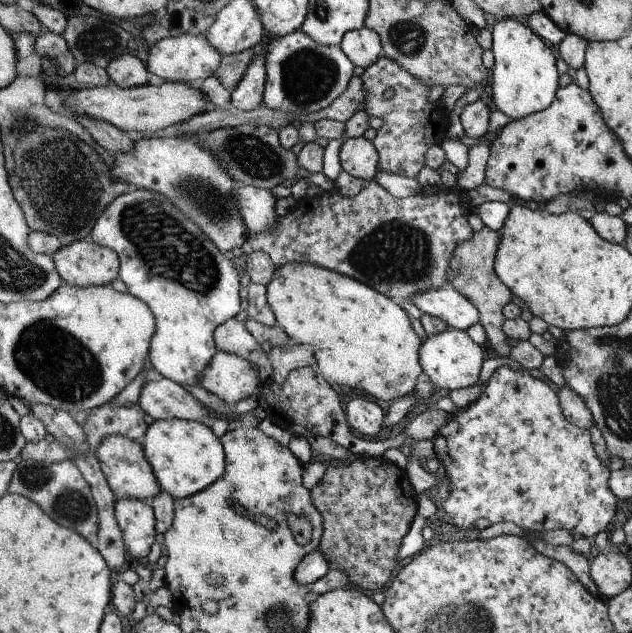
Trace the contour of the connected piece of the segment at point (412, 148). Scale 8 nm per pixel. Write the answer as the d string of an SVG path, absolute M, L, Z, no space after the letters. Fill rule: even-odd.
M382 57L367 67L361 76L363 81L363 90L367 95L365 101L365 111L368 115L381 117L383 119L382 127L377 129L377 135L373 139L373 144L379 153L379 164L377 170L397 173L404 177L416 178L418 172L424 167L424 154L426 150L434 145L440 144L445 139L446 128L448 126L449 116L443 108L439 107L438 100L434 103L428 103L427 97L432 86L422 84L408 71L402 69L394 60Z

